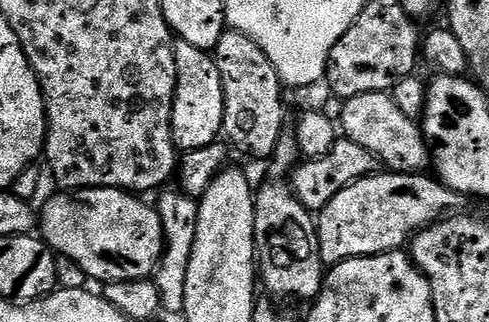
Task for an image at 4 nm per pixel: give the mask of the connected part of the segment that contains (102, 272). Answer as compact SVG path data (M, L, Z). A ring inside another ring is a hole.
M89 187L83 191L57 194L40 207L40 235L51 251L76 261L86 276L91 280L99 279L102 285L148 279L157 272L166 251L166 238L162 219L151 204L149 207L141 203L137 194L122 191L119 187Z

